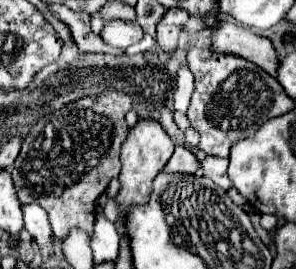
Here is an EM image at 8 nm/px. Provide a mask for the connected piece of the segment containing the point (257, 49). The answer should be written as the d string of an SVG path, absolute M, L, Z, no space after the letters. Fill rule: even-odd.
M223 22L221 28L213 32L213 46L217 52L231 52L251 60L271 76L275 76L279 68L279 54L273 42L265 36L257 36L241 24Z

